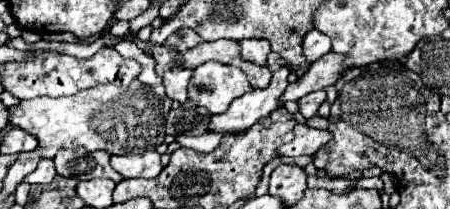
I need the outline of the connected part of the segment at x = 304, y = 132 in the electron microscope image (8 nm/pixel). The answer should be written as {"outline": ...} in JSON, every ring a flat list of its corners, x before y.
{"outline":[[295,124,295,138,289,144,279,146,281,156,303,156,303,154,315,154,323,144,331,140,331,132,311,128,307,124]]}

